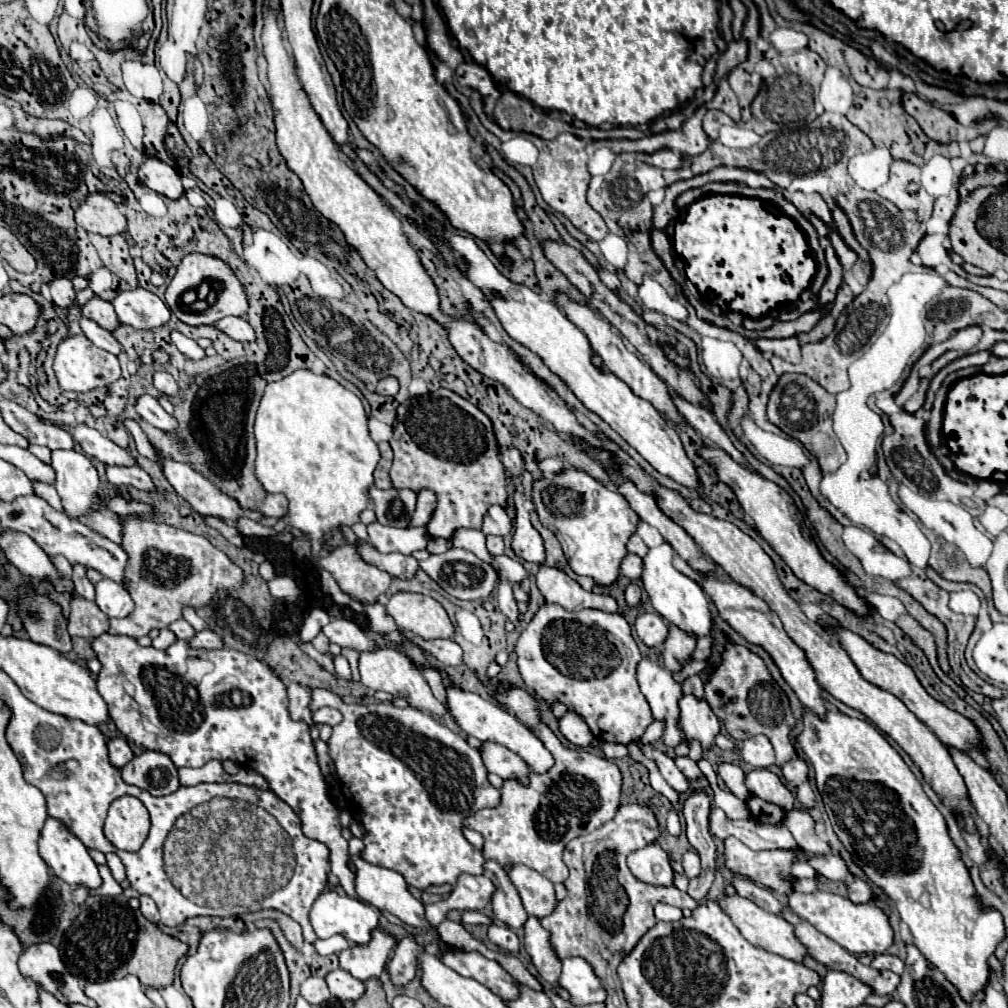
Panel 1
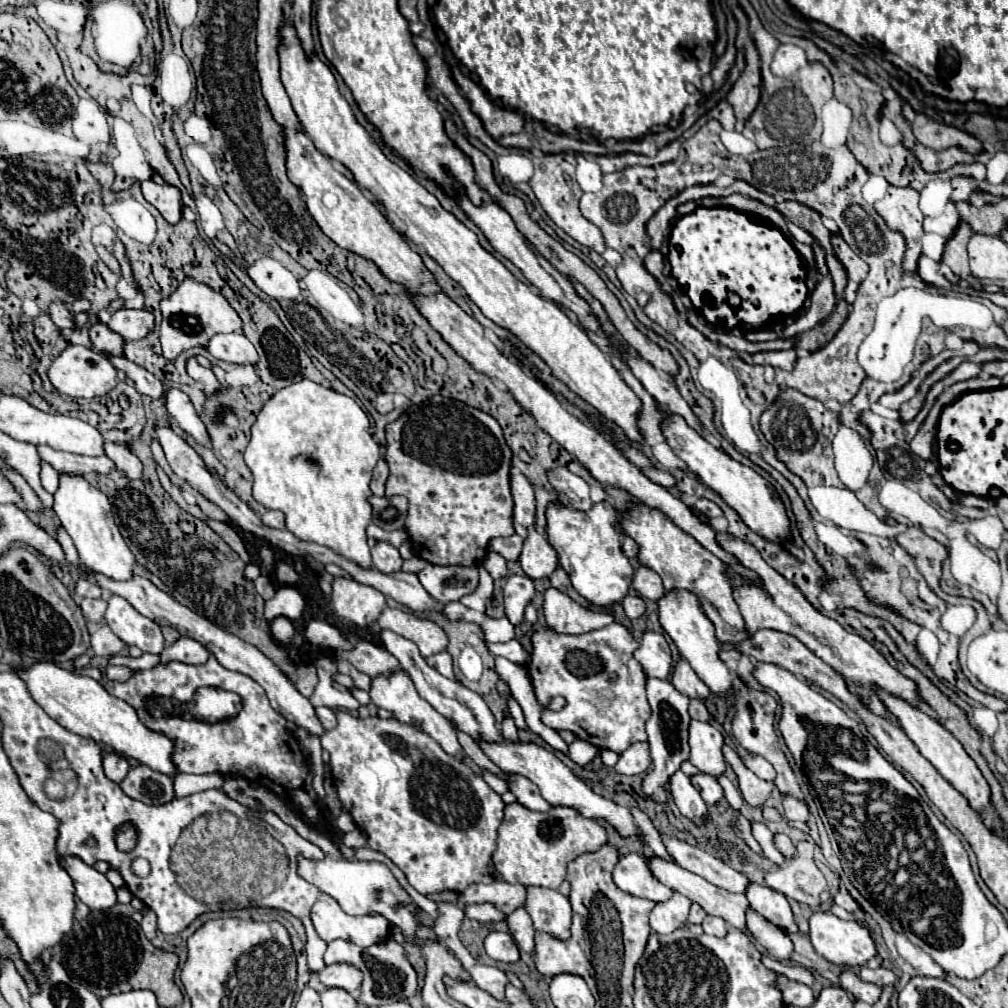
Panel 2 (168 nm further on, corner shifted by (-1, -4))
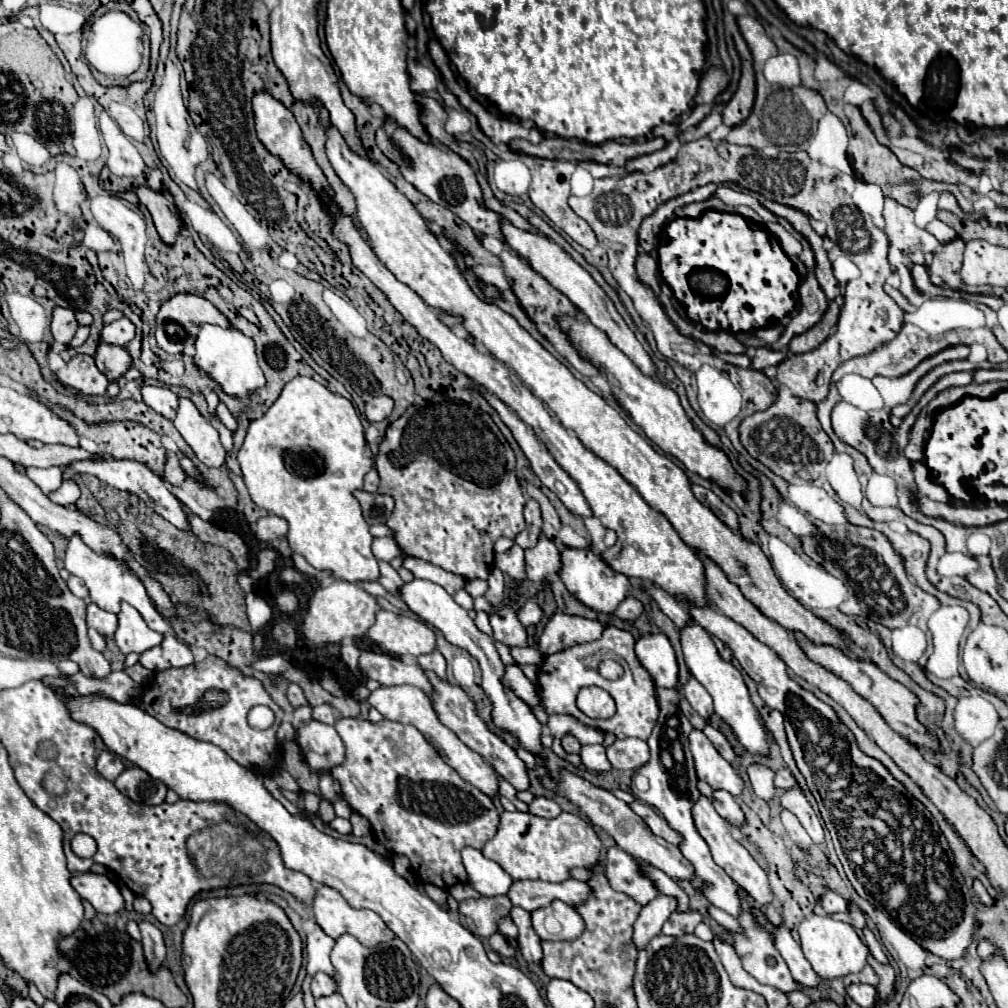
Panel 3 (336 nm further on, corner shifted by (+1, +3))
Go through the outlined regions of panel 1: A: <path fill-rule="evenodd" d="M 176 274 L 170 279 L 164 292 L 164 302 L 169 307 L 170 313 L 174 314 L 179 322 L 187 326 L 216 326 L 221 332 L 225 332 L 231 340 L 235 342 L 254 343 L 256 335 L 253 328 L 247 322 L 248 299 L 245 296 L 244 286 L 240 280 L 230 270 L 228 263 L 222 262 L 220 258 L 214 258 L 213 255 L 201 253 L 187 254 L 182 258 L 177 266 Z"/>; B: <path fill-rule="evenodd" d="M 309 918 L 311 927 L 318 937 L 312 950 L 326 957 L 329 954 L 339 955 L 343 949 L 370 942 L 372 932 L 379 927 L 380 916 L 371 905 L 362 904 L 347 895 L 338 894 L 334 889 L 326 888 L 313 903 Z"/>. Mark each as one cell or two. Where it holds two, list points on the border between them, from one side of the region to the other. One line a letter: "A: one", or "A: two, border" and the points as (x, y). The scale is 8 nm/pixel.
A: two, border (245, 317), (226, 315), (216, 325)
B: two, border (318, 939), (338, 933), (356, 944)

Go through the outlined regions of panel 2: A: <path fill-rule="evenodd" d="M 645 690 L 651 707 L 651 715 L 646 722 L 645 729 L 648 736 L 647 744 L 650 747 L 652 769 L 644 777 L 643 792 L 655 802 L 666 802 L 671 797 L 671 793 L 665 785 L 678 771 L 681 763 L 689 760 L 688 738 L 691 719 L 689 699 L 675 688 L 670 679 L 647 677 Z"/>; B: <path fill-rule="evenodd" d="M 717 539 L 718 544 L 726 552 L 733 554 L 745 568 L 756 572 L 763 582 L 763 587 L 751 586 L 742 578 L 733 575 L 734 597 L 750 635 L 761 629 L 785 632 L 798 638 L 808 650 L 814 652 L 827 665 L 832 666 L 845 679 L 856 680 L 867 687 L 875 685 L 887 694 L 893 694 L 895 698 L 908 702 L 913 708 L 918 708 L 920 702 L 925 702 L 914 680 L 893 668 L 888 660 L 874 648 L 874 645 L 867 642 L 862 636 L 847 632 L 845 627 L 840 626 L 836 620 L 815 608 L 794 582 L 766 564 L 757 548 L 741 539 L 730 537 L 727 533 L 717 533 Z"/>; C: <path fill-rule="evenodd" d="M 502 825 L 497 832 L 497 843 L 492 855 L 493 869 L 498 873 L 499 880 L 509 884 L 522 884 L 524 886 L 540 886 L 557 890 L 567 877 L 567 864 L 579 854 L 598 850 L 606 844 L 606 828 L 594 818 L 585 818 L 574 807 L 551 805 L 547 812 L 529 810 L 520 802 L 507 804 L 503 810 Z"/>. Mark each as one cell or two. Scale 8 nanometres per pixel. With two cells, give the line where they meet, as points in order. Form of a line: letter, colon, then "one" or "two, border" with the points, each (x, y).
A: one
B: one
C: one

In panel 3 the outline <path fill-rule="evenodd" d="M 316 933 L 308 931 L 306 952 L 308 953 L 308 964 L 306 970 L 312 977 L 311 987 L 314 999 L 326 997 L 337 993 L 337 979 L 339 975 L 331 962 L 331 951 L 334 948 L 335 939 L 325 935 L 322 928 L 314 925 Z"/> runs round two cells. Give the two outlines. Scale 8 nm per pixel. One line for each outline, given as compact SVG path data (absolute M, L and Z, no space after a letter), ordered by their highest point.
M314 925L316 933L308 931L308 941L306 942L306 952L308 953L308 964L306 970L309 976L313 977L316 973L324 973L337 981L339 975L331 962L331 951L334 948L335 939L325 935L322 928Z
M316 973L312 977L310 989L312 989L314 999L319 999L337 993L337 982L324 973Z

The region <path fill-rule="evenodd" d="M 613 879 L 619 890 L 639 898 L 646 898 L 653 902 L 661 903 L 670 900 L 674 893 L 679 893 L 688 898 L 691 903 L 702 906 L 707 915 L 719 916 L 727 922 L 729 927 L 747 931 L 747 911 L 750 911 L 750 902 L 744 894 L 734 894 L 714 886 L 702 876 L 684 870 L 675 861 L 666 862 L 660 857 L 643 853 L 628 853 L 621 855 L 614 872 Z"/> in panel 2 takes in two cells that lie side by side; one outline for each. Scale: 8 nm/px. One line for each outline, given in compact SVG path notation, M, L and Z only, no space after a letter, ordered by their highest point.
M648 853L621 855L613 879L619 890L657 903L670 900L675 893L652 874Z
M649 854L649 860L652 874L654 874L654 876L658 878L662 884L668 886L668 888L675 891L675 893L686 896L691 903L702 906L702 909L706 911L707 915L723 918L723 921L727 922L730 928L734 927L737 930L747 931L747 911L750 911L751 907L746 895L734 894L727 892L722 888L718 888L718 886L714 886L714 884L711 884L705 880L705 878L702 878L702 876L698 876L693 872L684 870L684 868L677 865L677 863L673 860L666 862L660 857L656 857L651 854Z

